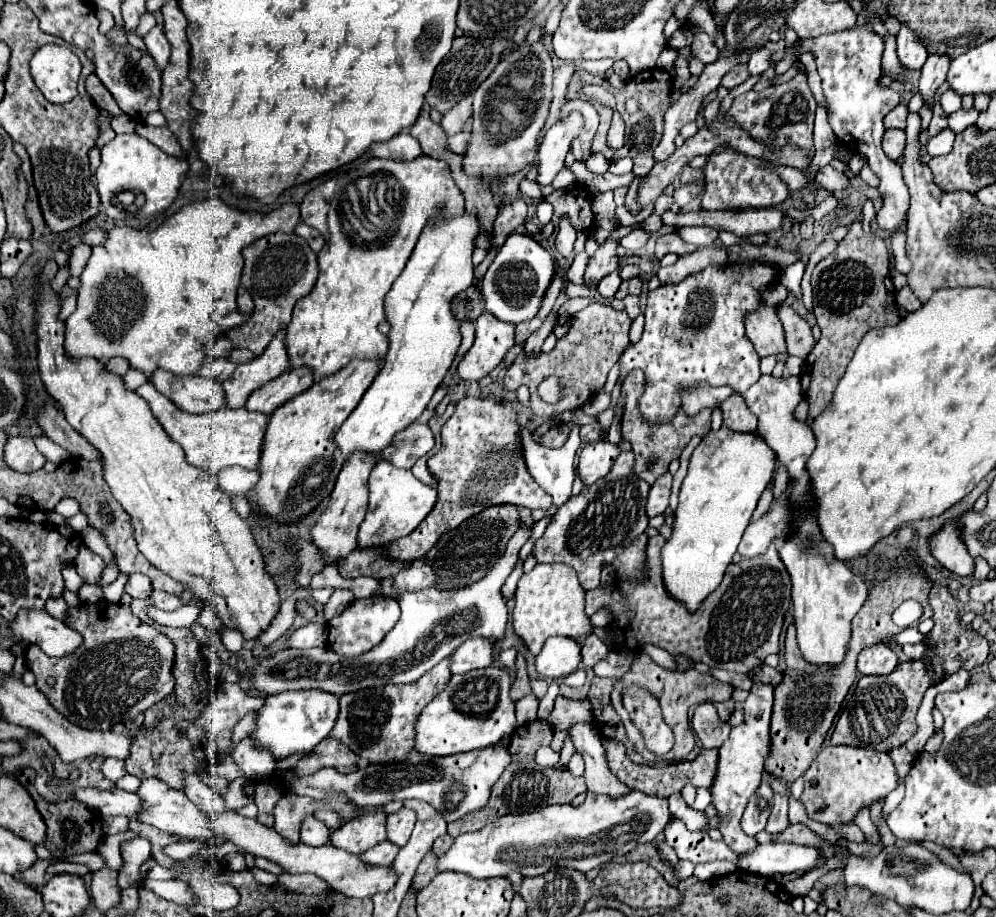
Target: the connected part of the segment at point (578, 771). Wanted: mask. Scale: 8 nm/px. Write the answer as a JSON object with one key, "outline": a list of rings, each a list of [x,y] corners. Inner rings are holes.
{"outline":[[[577,751],[574,752],[568,764],[568,770],[571,772],[572,775],[581,777],[584,774],[584,769],[585,765],[581,754]]]}

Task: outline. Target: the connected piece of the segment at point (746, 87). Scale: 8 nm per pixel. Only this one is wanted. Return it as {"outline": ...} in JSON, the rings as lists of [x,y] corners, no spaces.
{"outline":[[[750,76],[750,78],[743,82],[740,86],[729,90],[729,95],[732,98],[736,98],[740,95],[746,94],[753,89],[753,86],[760,80],[760,78],[760,76]]]}

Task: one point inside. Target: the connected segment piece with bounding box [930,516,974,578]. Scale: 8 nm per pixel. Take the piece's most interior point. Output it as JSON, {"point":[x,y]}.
{"point":[947,548]}

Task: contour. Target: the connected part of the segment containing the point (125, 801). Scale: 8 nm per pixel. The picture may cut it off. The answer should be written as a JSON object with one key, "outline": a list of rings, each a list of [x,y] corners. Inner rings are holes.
{"outline":[[[78,788],[72,792],[72,798],[80,804],[86,804],[86,808],[98,810],[102,816],[136,816],[140,810],[140,798],[136,794],[112,788],[112,790],[100,790],[100,788]]]}

